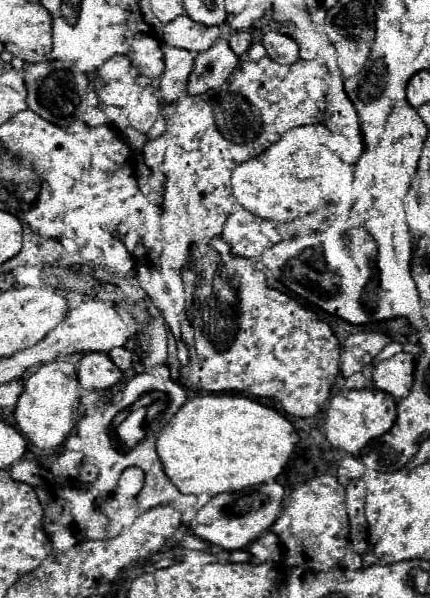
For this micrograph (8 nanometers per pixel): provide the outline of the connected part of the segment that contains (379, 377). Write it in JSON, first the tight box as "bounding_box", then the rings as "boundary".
{"bounding_box":[374,352,414,400],"boundary":[[[406,352],[394,354],[374,368],[374,386],[390,394],[394,400],[402,400],[412,390],[412,366],[414,356]]]}

